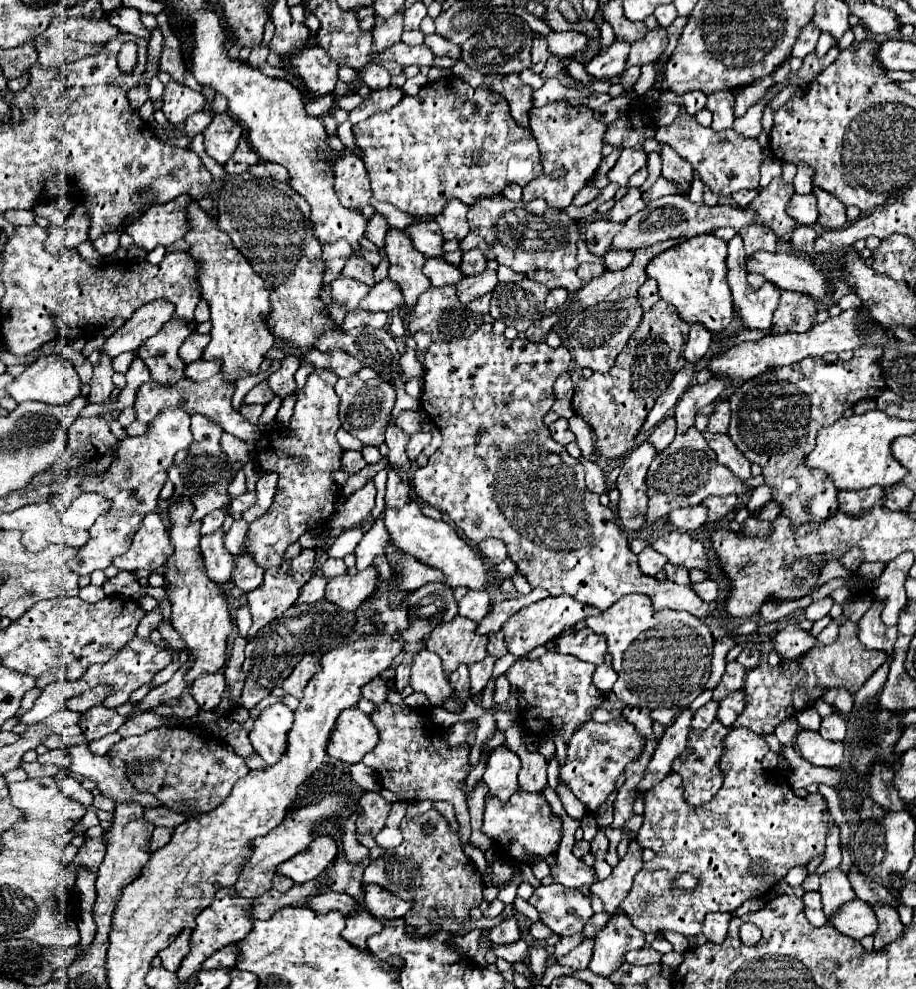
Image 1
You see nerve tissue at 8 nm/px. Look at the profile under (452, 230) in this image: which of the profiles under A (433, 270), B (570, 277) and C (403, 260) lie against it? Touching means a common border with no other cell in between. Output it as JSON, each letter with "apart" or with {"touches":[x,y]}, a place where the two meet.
{"A":"apart","B":{"touches":[467,223]},"C":"apart"}

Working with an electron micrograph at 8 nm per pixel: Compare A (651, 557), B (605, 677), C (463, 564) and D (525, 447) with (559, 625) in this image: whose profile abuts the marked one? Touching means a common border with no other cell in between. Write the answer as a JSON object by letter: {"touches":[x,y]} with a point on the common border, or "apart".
{"A":"apart","B":"apart","C":"apart","D":{"touches":[572,596]}}

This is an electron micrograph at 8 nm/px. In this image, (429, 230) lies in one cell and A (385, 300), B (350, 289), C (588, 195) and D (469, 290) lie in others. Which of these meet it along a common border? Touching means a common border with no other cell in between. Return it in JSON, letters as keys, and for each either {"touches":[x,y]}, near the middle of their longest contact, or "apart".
{"A":"apart","B":"apart","C":"apart","D":"apart"}

